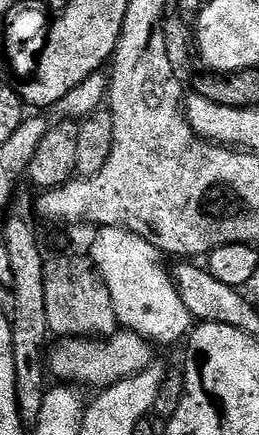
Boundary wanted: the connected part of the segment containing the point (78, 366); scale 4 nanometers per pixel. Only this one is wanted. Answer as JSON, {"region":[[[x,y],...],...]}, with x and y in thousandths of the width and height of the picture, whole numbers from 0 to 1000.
{"region":[[[486,756],[448,759],[444,768],[409,775],[243,775],[216,789],[228,791],[189,807],[193,860],[274,885],[340,880],[363,894],[429,890],[456,871],[514,867],[591,834],[587,791]]]}

